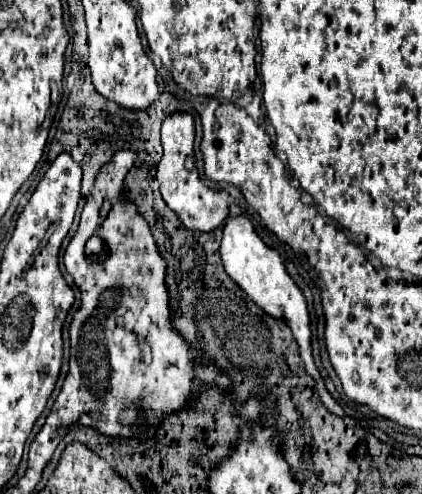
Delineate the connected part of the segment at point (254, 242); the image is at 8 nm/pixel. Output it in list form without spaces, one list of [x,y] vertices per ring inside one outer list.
[[[234,216],[224,224],[224,238],[222,238],[222,246],[220,246],[220,256],[226,268],[226,274],[248,294],[248,298],[258,304],[266,314],[270,314],[272,318],[280,318],[288,324],[288,328],[294,334],[294,340],[300,348],[300,358],[306,364],[308,374],[316,380],[318,386],[318,396],[324,402],[324,406],[336,414],[336,416],[344,416],[342,408],[338,406],[338,402],[328,394],[328,390],[320,384],[322,378],[318,374],[318,370],[314,368],[312,362],[312,354],[310,354],[310,318],[308,318],[308,308],[306,308],[306,300],[304,294],[300,292],[300,288],[294,284],[294,280],[288,276],[288,272],[284,270],[284,264],[278,256],[276,250],[268,248],[262,238],[256,234],[252,222],[246,216]]]

